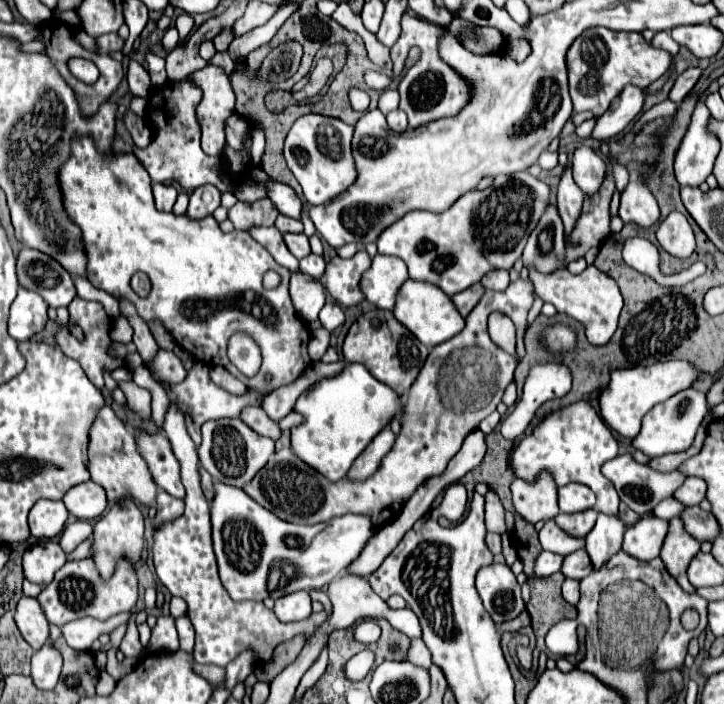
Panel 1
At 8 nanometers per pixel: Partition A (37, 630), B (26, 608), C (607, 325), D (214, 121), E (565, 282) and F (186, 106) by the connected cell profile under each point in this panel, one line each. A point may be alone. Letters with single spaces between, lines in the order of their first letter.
A B
C E
D
F

